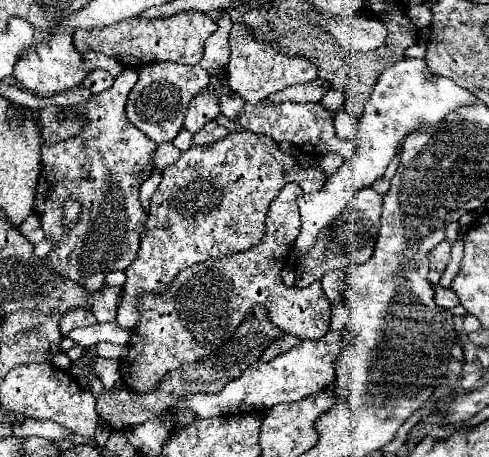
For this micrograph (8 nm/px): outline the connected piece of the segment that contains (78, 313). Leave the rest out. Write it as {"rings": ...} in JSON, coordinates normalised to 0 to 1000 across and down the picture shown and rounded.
{"rings":[[[149,674],[121,705],[125,731],[137,731],[137,726],[145,726],[153,718],[170,718],[170,713],[190,713],[190,709],[198,709],[198,705],[194,705],[186,674]]]}

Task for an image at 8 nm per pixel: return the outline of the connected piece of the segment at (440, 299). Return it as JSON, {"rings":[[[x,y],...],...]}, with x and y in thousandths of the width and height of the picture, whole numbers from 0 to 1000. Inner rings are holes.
{"rings":[[[890,626],[890,665],[902,674],[926,674],[939,665],[935,643],[922,630],[906,630],[906,626]]]}

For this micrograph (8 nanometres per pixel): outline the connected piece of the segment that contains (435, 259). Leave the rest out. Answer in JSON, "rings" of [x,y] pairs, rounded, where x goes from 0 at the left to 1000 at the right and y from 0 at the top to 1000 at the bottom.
{"rings":[[[914,525],[902,530],[902,534],[894,534],[894,538],[877,551],[877,604],[873,604],[873,608],[877,608],[877,617],[881,617],[885,626],[898,617],[910,582],[914,582],[914,573],[918,573],[918,565],[922,565],[922,534],[918,534]]]}

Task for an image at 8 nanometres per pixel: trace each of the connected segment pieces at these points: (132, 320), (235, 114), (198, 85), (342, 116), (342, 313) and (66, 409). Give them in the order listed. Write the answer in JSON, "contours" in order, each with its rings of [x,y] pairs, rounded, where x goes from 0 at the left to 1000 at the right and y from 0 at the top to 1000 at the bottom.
{"contours":[[[[509,284],[468,289],[436,315],[391,319],[358,359],[333,372],[333,394],[309,433],[305,481],[288,516],[280,569],[256,591],[260,617],[239,674],[239,709],[272,722],[288,691],[276,656],[301,639],[325,639],[370,591],[423,565],[464,560],[530,534],[542,508],[538,490],[550,446],[575,411],[591,398],[611,398],[620,420],[648,420],[661,411],[644,407],[656,403],[656,381],[648,359],[607,368],[603,346],[575,333],[562,306]]],[[[464,206],[464,210],[456,210],[456,219],[448,219],[452,223],[452,236],[456,236],[456,249],[464,254],[464,258],[472,258],[472,263],[481,263],[481,258],[489,258],[489,249],[497,245],[497,214],[493,210],[485,210],[485,206]]],[[[313,136],[284,153],[284,175],[264,201],[260,219],[260,254],[264,267],[276,271],[292,293],[301,293],[321,315],[350,311],[370,276],[382,245],[382,232],[391,214],[411,201],[427,184],[427,162],[403,140],[403,144],[374,144],[358,136]]],[[[706,241],[689,245],[685,249],[685,289],[689,289],[693,302],[718,302],[718,298],[726,298],[726,289],[730,289],[730,263],[714,245],[706,245]]],[[[693,665],[693,670],[677,670],[677,705],[673,705],[673,722],[697,722],[706,713],[714,696],[710,670]]],[[[104,792],[51,796],[18,814],[6,832],[2,880],[10,897],[59,906],[63,915],[76,915],[76,919],[108,919],[182,963],[190,958],[202,923],[202,910],[194,902],[194,867],[170,845],[162,845],[162,836],[137,810],[125,810]]]]}

